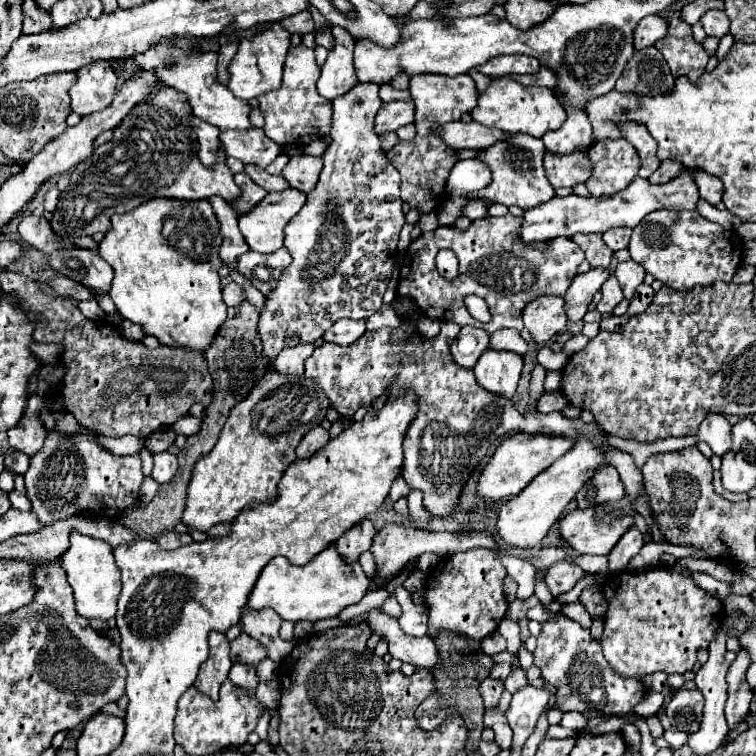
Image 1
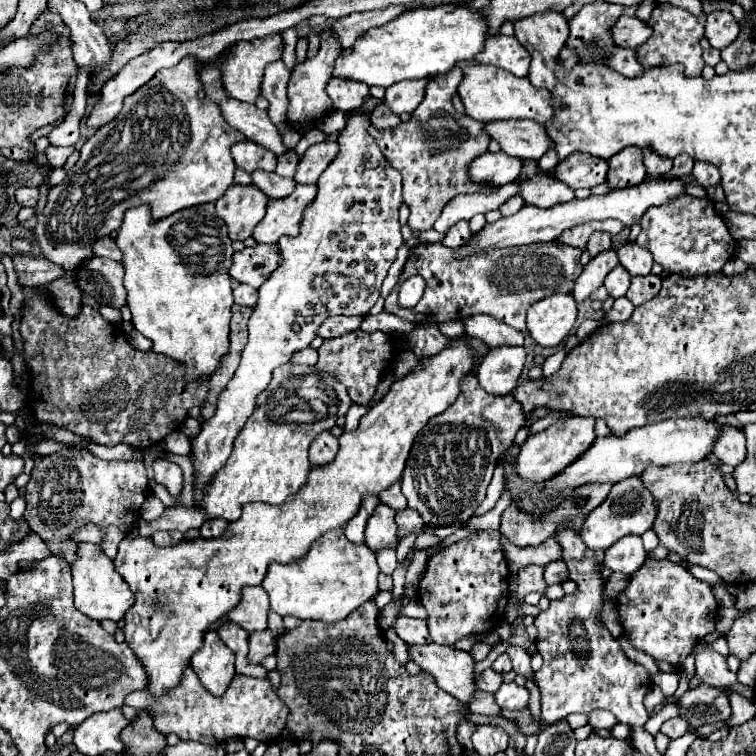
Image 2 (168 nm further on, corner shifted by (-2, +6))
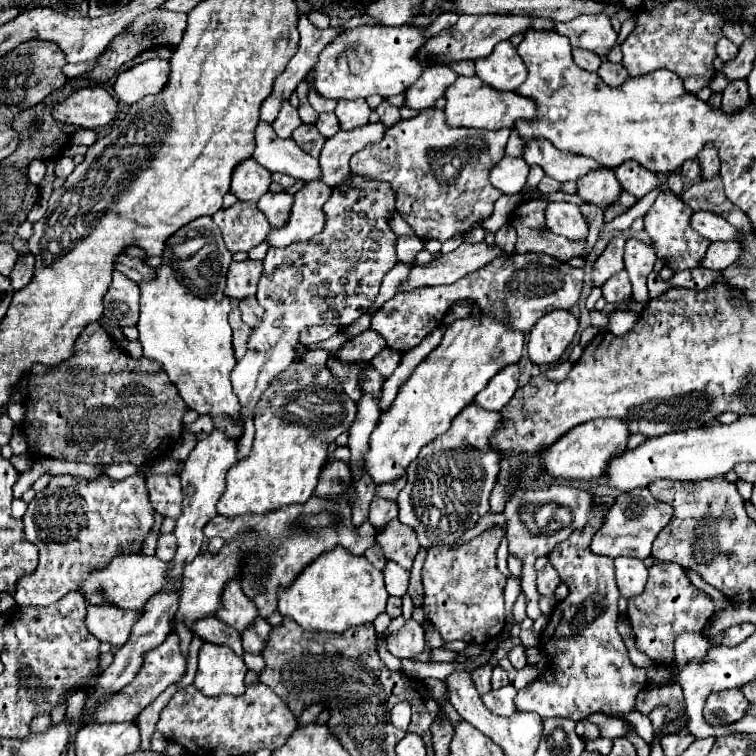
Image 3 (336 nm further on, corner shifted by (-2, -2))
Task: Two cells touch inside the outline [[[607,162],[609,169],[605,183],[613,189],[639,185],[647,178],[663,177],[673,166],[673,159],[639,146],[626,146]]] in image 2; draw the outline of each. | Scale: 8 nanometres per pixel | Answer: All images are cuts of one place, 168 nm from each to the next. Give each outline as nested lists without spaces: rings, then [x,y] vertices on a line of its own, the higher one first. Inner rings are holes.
[[[626,146],[620,153],[608,158],[607,186],[613,189],[628,188],[646,180],[647,170],[643,163],[643,149],[639,146]]]
[[[649,148],[643,149],[642,154],[648,178],[663,177],[664,174],[672,169],[673,159],[661,156]]]

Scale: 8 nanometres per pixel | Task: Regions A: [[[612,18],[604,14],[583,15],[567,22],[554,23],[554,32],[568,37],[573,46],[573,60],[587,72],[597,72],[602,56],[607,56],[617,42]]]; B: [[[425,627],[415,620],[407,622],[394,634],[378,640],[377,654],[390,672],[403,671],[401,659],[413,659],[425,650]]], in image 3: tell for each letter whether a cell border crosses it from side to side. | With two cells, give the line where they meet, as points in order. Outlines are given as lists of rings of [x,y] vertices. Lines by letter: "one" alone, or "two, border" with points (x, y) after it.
A: two, border (573, 48), (577, 47), (592, 51), (599, 57)
B: two, border (385, 637), (385, 648), (400, 659)

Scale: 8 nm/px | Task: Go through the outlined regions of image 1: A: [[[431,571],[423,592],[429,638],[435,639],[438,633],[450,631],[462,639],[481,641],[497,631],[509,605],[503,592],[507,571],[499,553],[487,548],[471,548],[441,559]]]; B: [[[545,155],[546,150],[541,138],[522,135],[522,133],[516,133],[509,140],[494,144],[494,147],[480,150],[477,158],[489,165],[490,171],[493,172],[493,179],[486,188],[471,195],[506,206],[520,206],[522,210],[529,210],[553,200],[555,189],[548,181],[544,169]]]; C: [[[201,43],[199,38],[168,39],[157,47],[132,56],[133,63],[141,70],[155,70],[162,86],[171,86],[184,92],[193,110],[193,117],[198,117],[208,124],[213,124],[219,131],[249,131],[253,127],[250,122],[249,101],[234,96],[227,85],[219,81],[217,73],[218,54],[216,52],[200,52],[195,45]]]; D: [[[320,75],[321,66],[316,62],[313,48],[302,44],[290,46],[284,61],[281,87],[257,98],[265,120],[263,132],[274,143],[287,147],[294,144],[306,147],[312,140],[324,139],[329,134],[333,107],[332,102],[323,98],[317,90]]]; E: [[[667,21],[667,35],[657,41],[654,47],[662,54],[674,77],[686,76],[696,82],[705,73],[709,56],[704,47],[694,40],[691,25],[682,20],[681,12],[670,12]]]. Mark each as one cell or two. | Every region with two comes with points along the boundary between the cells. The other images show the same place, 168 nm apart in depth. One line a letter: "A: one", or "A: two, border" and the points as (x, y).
A: one
B: one
C: one
D: one
E: one

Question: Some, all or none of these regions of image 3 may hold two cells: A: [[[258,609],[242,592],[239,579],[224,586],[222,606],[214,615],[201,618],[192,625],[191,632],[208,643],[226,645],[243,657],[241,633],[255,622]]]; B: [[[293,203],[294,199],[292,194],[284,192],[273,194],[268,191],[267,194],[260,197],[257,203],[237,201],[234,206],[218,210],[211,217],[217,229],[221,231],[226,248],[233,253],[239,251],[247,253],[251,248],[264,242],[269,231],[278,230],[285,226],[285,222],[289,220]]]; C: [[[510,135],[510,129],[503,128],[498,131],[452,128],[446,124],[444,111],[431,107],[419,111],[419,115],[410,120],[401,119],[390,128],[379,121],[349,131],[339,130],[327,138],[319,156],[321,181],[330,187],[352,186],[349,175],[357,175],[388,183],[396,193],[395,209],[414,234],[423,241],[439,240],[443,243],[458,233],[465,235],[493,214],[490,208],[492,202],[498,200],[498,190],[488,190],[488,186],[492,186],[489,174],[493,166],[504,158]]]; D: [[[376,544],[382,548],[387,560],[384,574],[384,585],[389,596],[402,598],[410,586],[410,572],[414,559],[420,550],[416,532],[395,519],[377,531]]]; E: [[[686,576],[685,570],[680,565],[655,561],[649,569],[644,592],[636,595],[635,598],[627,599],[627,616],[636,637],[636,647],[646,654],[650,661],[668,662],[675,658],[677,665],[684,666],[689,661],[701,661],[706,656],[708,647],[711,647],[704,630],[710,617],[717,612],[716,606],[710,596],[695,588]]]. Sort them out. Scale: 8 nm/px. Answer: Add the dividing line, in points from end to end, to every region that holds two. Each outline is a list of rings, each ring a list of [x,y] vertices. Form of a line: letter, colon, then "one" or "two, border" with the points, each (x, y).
A: two, border (213, 616), (227, 623), (241, 632)
B: two, border (257, 203), (256, 206), (267, 220), (271, 229)
C: two, border (387, 128), (382, 138), (365, 145), (349, 159), (349, 174)
D: two, border (387, 561), (393, 559), (404, 569), (410, 570)
E: two, border (703, 633), (681, 632), (673, 642), (674, 657)

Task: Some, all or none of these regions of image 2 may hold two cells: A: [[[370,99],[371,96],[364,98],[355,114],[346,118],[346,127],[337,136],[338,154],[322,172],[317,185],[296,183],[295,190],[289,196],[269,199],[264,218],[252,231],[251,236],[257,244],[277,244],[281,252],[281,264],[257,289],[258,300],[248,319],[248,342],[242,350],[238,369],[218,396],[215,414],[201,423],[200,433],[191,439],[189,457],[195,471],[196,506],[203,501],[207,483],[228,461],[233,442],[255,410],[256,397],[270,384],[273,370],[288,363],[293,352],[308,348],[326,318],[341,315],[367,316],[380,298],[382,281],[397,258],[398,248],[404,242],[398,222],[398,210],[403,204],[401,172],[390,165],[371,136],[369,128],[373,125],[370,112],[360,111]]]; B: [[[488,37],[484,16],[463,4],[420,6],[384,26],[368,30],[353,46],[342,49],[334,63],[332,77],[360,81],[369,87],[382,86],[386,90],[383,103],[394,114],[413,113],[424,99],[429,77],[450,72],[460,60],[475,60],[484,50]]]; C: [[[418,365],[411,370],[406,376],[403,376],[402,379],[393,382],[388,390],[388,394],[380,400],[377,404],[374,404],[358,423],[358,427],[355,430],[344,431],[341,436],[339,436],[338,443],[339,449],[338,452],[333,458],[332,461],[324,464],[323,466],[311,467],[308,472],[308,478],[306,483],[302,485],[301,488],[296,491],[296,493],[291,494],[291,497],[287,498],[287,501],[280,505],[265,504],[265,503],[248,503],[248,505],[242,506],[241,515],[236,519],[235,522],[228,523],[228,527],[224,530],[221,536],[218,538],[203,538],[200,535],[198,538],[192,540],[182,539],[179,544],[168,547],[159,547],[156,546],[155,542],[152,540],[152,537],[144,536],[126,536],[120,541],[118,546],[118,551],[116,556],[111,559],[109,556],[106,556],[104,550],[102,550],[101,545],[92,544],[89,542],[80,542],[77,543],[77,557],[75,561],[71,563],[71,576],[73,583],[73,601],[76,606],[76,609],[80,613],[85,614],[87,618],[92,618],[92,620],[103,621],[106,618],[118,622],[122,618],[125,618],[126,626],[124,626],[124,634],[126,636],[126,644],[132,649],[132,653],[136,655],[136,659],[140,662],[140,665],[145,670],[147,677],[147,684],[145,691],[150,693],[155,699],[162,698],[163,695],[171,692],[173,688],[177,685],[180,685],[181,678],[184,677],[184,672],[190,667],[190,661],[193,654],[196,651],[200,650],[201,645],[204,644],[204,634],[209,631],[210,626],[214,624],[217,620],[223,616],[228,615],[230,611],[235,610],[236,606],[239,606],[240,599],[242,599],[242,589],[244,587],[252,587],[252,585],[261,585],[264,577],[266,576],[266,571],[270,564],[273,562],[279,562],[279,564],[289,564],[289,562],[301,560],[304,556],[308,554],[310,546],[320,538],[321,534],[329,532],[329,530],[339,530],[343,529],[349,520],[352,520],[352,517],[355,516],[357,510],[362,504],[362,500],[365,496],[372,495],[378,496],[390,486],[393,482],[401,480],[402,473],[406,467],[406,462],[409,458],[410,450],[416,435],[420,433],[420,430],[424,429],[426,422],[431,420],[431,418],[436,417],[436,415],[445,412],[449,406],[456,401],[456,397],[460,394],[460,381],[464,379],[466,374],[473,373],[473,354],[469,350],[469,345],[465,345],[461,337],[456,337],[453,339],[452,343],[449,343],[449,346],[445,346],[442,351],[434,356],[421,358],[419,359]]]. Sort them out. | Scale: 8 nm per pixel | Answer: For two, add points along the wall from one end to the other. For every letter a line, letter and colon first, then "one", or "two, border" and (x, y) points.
A: two, border (317, 185), (312, 201), (302, 211), (298, 232), (294, 236), (284, 234), (277, 243)
B: two, border (428, 78), (400, 80), (385, 88)
C: two, border (113, 559), (116, 572), (126, 583), (134, 597), (133, 604), (126, 611), (124, 617)

